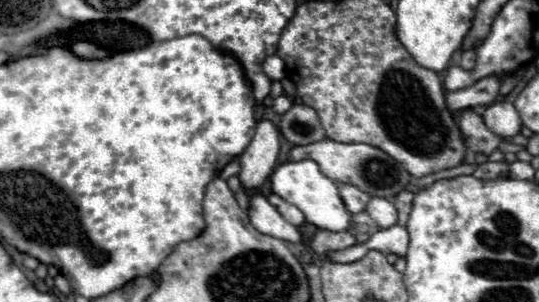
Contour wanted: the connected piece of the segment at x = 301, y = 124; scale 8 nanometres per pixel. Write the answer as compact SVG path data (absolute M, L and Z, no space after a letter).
M294 104L286 114L282 114L280 132L294 146L312 144L326 136L324 128L318 120L318 114L314 112L314 108L306 106L306 104Z

